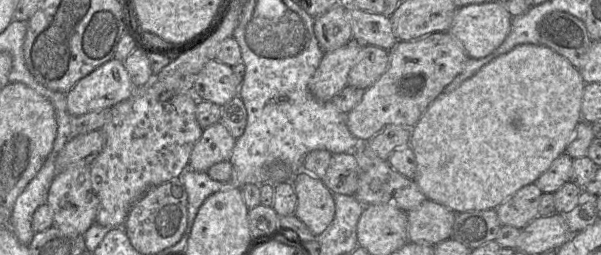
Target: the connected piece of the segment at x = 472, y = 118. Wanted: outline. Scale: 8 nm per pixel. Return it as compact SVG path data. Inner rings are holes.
M524 43L511 51L481 65L481 69L465 80L450 93L440 93L428 106L419 121L410 131L409 145L416 158L414 181L429 200L443 205L455 213L464 213L497 208L519 189L534 182L549 168L551 163L562 153L573 137L577 124L582 120L582 101L585 81L580 70L566 57L543 44Z

